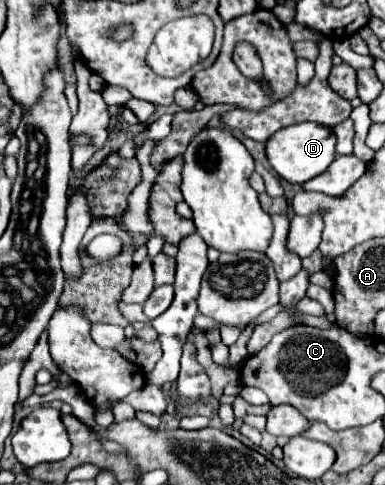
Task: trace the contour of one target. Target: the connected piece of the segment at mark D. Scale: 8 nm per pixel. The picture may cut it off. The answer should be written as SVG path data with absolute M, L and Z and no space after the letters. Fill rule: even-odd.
M295 123L279 129L273 137L267 139L267 157L271 167L289 183L303 185L305 181L321 175L335 159L335 133L331 127L315 123Z

